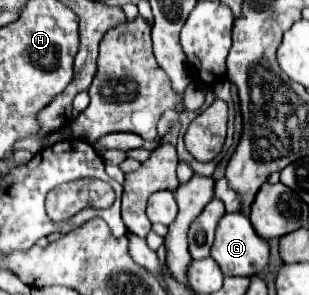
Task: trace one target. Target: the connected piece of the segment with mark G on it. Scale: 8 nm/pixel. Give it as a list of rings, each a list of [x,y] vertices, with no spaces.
[[[243,212],[225,214],[217,226],[211,258],[219,264],[219,268],[223,270],[225,276],[255,276],[269,262],[269,242],[263,240],[261,236],[257,236],[247,214],[243,214]]]

